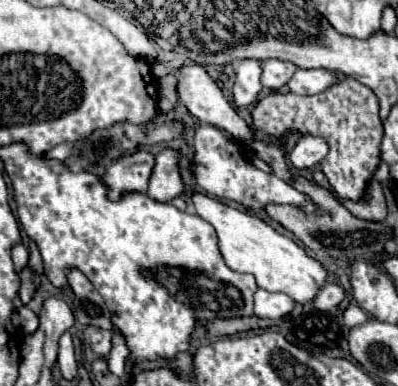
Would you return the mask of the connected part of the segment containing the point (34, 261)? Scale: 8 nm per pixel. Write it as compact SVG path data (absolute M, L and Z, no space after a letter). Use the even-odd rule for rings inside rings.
M29 242L29 266L37 272L37 274L43 274L43 262L41 262L41 256L39 256L39 250L33 242Z

